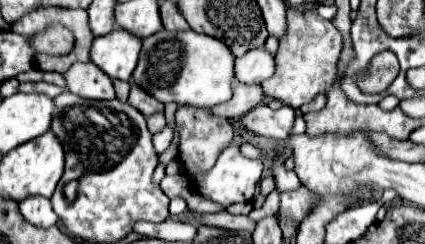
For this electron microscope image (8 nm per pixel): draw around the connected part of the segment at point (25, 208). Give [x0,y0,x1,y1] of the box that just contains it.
[19,196,59,228]

